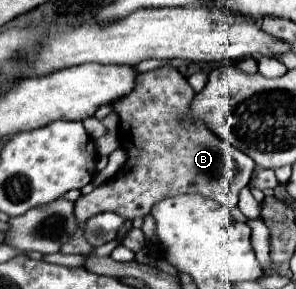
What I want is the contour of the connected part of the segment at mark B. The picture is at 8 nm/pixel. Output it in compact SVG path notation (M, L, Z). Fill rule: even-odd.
M162 66L140 74L136 88L112 104L120 116L120 140L124 140L122 146L126 148L128 160L108 182L76 200L80 232L62 246L62 254L88 256L92 252L92 246L86 244L82 234L82 226L88 218L100 212L118 212L126 220L144 218L156 202L178 194L200 194L212 198L226 206L234 220L246 220L238 210L238 194L250 182L256 164L246 154L222 142L204 124L182 124L182 116L188 114L194 96L194 90L176 68Z

